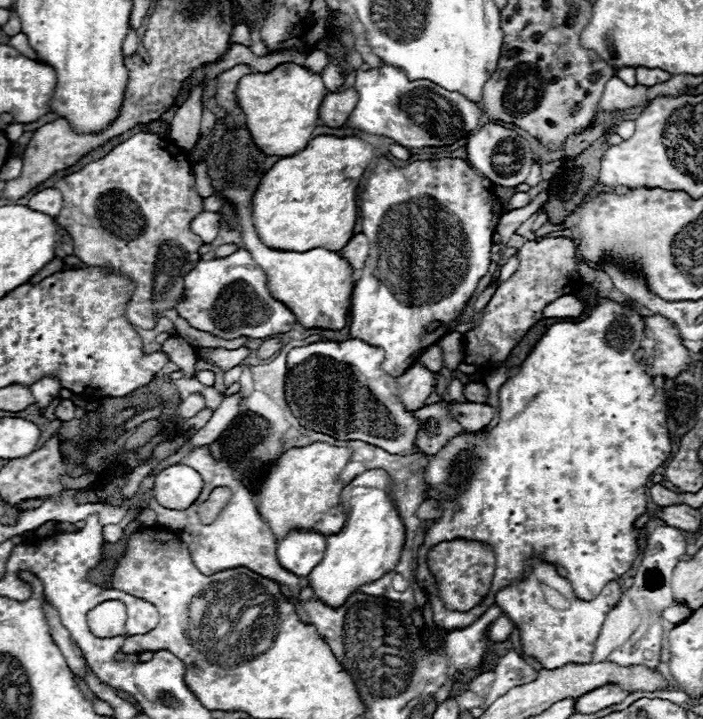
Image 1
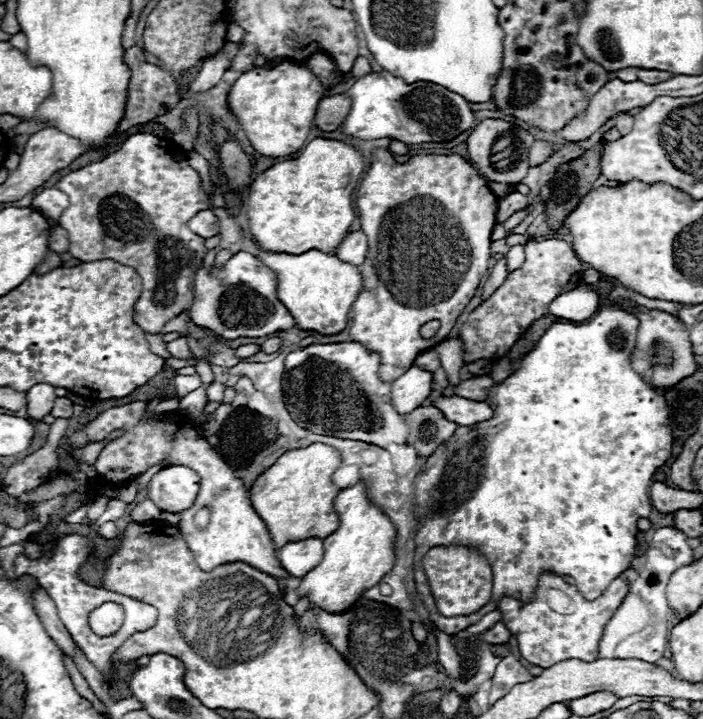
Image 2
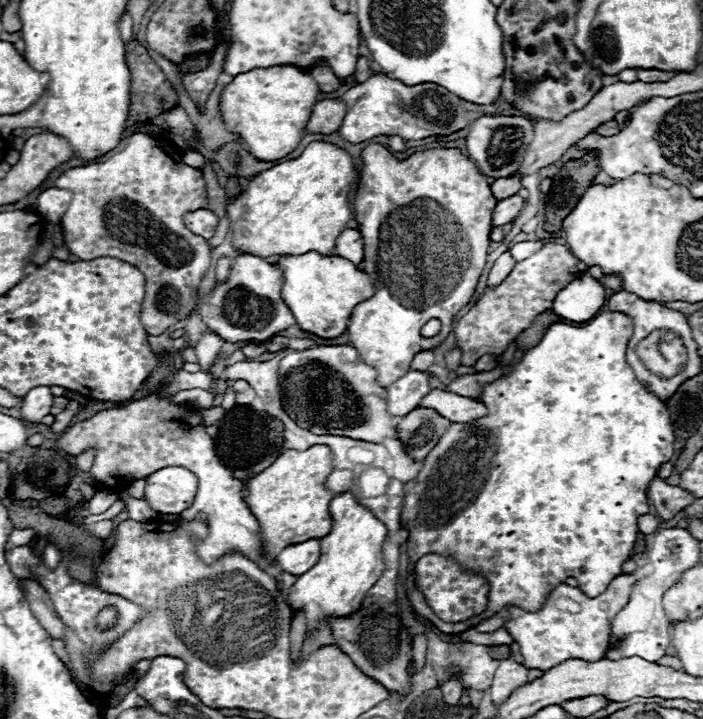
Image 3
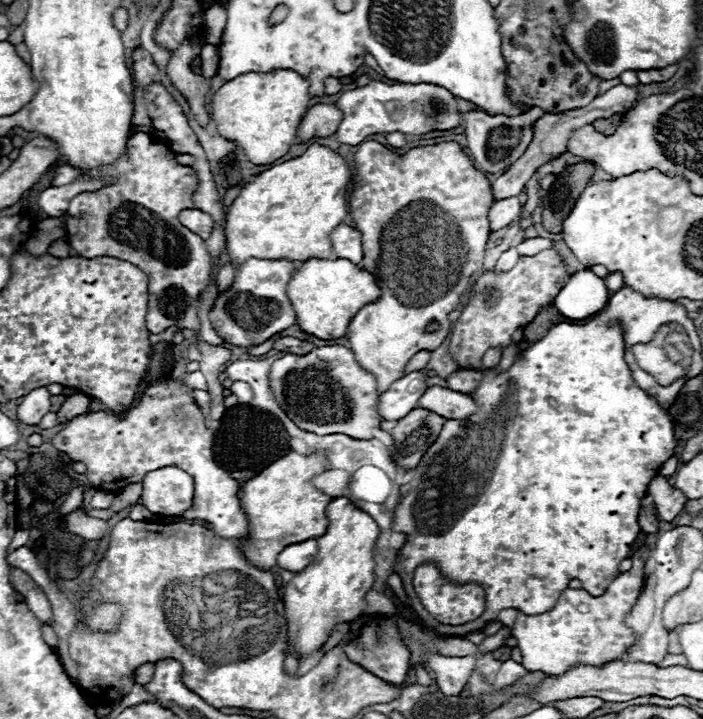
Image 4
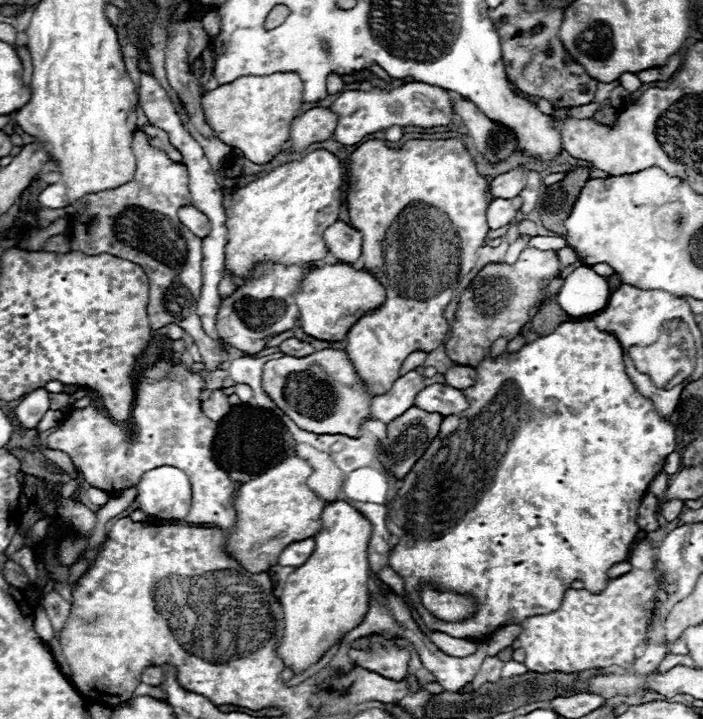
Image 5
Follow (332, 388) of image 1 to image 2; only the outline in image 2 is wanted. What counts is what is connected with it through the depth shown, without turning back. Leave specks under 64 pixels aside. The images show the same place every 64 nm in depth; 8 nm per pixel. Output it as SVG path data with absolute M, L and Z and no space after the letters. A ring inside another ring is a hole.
M338 342L338 344L310 344L306 348L294 350L284 360L284 404L294 422L314 434L342 436L348 440L362 440L386 448L388 444L406 444L408 426L404 416L394 412L390 404L390 384L380 382L378 376L378 356L368 354L358 342Z

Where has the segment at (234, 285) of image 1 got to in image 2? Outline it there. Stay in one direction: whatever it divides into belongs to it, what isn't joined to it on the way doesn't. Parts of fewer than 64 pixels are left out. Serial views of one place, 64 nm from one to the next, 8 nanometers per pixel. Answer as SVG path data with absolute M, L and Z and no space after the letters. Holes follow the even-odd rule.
M248 252L234 254L222 270L206 270L202 266L194 284L194 304L188 310L190 318L198 326L212 330L226 340L236 340L240 336L264 338L278 330L290 330L296 326L288 308L276 296L276 274Z

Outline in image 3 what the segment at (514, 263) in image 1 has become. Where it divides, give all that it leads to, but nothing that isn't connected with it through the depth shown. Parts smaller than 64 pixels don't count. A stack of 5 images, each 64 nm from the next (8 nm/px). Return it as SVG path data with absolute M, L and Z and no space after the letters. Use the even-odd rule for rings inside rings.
M542 240L524 241L513 245L509 249L509 252L516 262L520 262L528 258L532 253L536 252L536 250L540 250L542 246L544 246Z

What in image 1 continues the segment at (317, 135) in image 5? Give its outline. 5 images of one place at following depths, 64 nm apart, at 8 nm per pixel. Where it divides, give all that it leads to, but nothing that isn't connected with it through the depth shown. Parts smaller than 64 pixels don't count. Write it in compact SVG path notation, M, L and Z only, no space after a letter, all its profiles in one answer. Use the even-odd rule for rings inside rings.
M354 88L328 94L320 104L318 122L328 128L340 128L348 120L356 102L358 102L358 94L354 92Z

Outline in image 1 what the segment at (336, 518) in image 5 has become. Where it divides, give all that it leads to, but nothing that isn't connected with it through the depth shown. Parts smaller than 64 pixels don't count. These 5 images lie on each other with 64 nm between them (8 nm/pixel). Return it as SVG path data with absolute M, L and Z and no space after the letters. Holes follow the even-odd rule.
M368 470L344 486L340 498L346 514L344 528L326 538L322 562L306 576L314 598L338 608L360 586L372 584L386 572L394 570L404 546L404 524L400 522L388 496L388 476L382 470Z

